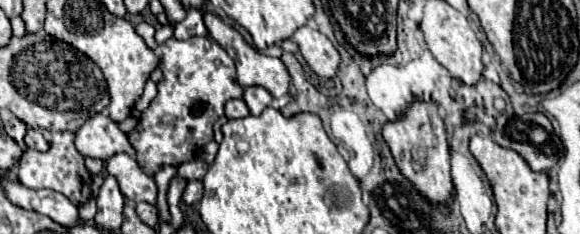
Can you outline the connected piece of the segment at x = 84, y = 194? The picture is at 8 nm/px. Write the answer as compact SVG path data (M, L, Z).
M73 133L65 135L65 141L51 143L47 153L27 149L19 161L19 183L29 189L53 189L63 193L73 205L83 205L91 197L91 175L85 169L83 155L73 147Z

